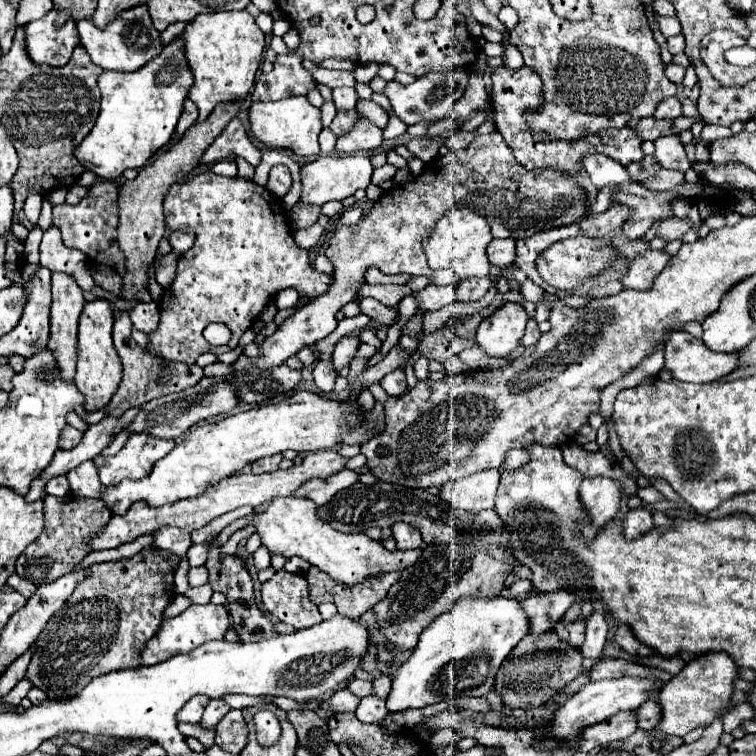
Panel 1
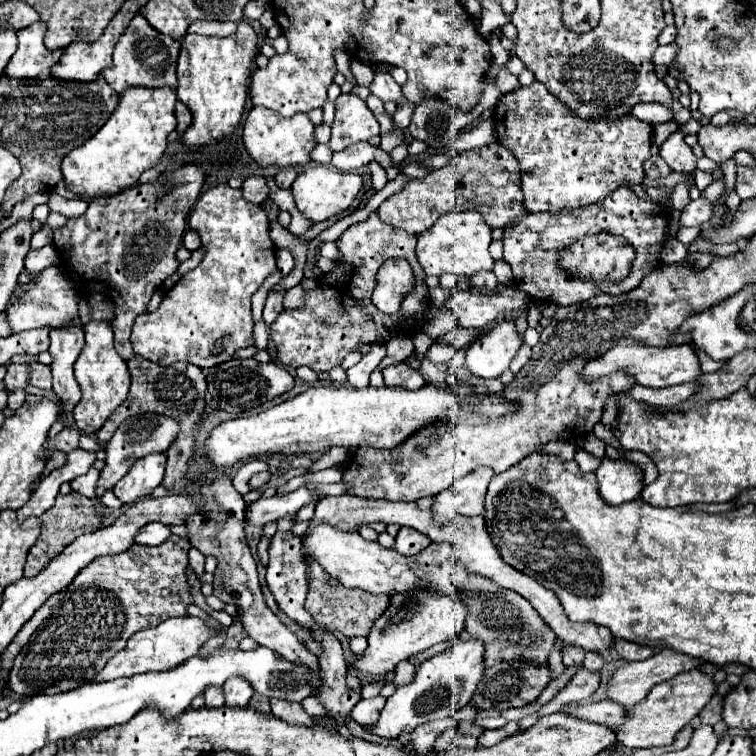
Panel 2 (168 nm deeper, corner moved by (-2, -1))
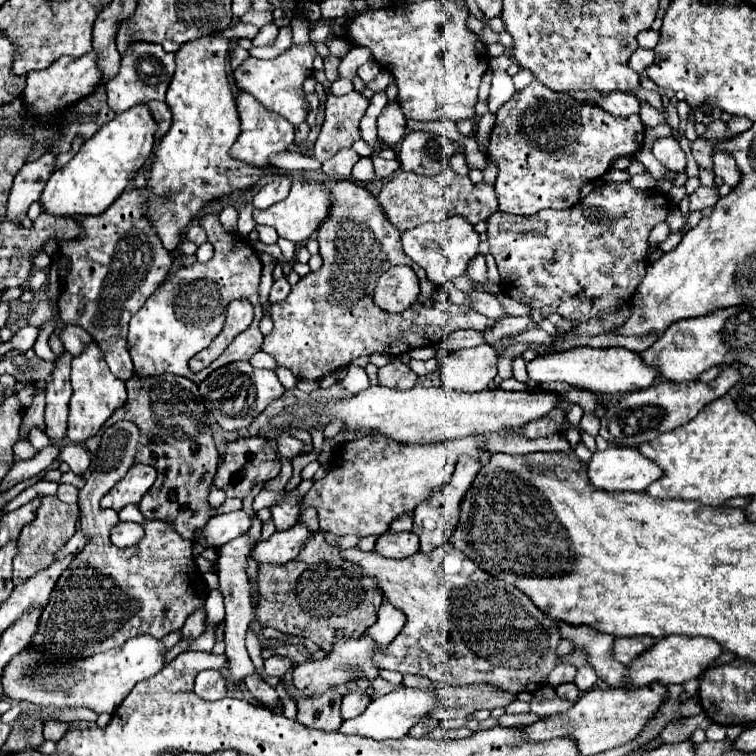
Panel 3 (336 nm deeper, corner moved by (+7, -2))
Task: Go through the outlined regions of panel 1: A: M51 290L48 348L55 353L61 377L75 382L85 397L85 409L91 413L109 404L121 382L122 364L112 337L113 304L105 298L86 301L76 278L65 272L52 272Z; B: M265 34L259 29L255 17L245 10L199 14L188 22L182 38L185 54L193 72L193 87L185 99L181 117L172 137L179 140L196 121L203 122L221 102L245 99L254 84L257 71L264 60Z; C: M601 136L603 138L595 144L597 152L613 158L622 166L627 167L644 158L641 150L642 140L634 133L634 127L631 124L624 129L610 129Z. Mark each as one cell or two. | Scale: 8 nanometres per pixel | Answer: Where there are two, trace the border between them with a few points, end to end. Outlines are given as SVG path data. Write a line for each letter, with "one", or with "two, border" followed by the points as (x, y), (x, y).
A: two, border (86, 301), (82, 306), (77, 321), (74, 380)
B: two, border (188, 96), (196, 106), (198, 120)
C: one

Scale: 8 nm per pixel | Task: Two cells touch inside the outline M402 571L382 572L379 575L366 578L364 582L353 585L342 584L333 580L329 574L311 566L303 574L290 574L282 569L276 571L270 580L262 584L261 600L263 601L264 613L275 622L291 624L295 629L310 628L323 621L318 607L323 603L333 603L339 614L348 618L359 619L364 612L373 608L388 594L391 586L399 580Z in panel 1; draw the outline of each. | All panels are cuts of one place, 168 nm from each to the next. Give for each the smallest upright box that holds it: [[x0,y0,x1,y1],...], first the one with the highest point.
[[305,566,402,619],[261,569,323,629]]

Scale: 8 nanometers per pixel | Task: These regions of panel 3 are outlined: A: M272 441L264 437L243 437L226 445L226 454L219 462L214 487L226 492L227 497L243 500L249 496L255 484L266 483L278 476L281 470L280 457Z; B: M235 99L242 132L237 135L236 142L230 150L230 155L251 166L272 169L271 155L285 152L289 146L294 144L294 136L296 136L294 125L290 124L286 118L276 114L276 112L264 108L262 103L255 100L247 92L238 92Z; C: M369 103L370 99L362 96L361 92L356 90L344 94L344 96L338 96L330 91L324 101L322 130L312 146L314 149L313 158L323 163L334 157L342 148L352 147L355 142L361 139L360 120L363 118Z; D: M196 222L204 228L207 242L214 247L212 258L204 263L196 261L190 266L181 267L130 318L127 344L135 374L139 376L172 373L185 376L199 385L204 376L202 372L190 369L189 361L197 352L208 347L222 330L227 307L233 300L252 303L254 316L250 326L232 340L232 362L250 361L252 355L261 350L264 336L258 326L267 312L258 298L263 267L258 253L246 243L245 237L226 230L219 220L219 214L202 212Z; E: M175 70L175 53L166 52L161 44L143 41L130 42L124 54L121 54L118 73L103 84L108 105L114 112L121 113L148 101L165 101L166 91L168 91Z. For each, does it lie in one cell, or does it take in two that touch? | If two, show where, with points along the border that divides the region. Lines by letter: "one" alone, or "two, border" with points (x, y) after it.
A: one
B: one
C: one
D: one
E: one

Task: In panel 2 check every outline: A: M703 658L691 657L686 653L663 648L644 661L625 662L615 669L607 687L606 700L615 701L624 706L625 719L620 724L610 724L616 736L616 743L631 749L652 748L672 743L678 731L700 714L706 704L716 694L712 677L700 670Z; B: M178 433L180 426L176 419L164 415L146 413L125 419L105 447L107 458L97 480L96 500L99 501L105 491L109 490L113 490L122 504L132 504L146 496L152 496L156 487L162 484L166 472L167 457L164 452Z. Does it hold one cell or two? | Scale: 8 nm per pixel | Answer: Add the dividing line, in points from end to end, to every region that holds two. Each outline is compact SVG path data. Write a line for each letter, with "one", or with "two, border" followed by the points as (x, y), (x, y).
A: two, border (699, 668), (678, 672), (670, 678), (659, 682), (638, 702), (631, 706), (624, 706)
B: two, border (163, 453), (152, 452), (140, 458), (111, 489)

